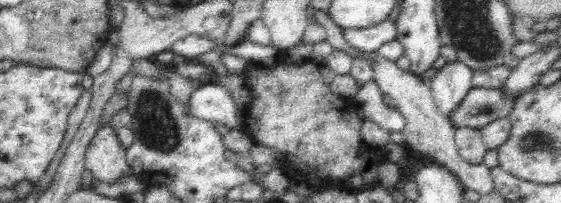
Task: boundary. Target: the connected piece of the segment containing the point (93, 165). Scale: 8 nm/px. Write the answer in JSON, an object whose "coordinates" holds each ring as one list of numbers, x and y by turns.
{"coordinates":[[110,123,102,124,86,150,85,168,93,178,113,183,125,177,126,150]]}

